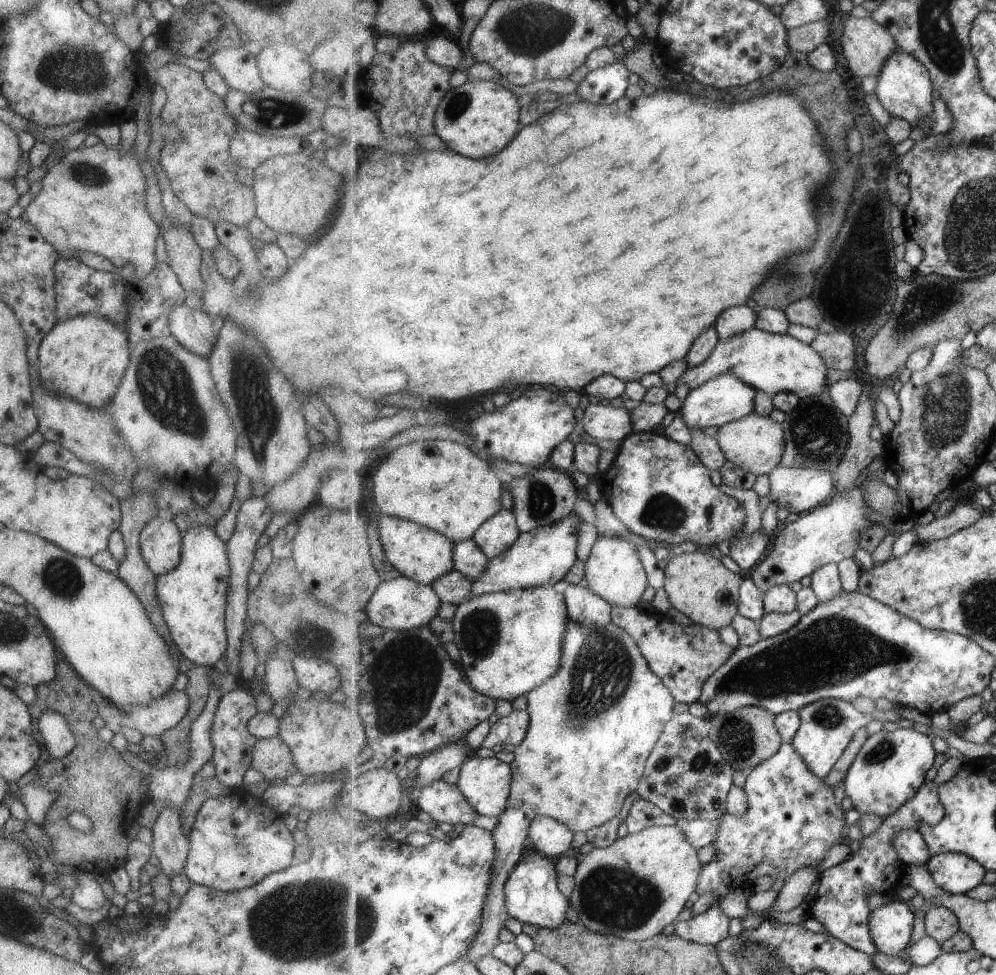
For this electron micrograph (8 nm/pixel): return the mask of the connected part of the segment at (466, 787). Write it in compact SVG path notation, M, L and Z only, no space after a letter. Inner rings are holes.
M495 757L469 758L461 766L459 788L479 814L496 816L506 812L514 772L512 766Z

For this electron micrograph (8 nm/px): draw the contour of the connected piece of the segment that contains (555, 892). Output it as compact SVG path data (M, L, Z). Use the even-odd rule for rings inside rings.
M537 853L519 861L506 882L506 905L510 916L523 925L532 924L555 930L567 922L567 910L572 904L570 897L559 888L556 860Z

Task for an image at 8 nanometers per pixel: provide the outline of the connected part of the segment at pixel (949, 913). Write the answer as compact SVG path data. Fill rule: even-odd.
M935 905L930 908L925 918L927 936L932 936L943 944L957 932L961 931L960 920L957 914L949 907Z

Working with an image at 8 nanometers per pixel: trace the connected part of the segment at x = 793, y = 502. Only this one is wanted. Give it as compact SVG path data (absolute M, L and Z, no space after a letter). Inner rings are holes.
M783 467L769 474L770 492L768 496L778 507L788 508L789 514L809 513L821 504L825 504L835 495L836 480L832 472L823 469L808 469L803 467Z

